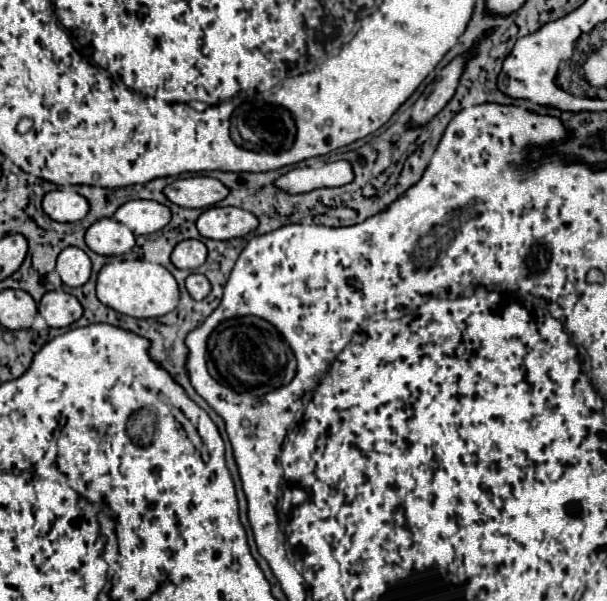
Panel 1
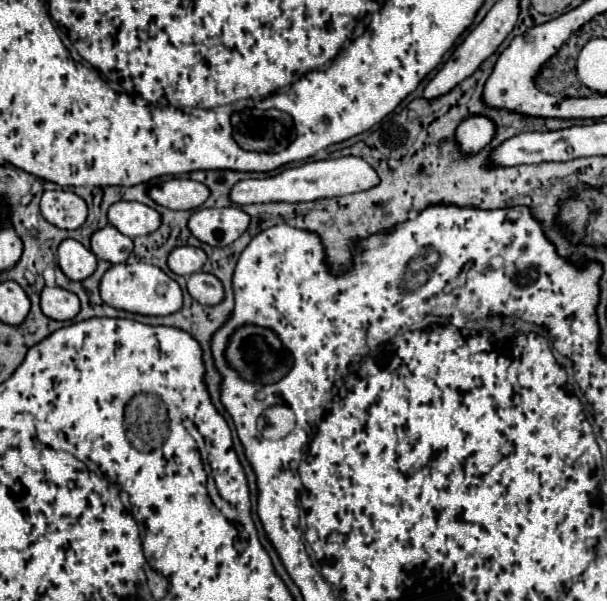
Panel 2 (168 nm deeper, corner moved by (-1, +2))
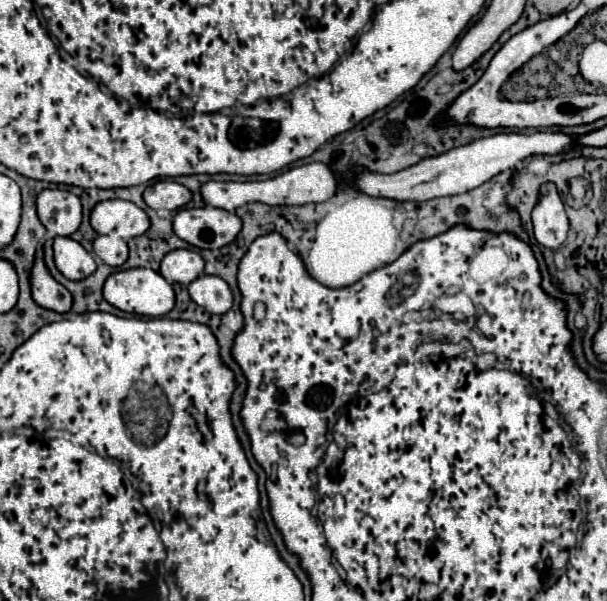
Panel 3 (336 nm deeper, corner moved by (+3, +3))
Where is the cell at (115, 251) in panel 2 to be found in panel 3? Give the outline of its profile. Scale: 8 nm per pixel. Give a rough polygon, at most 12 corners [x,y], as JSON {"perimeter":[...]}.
{"perimeter":[[98,235],[96,257],[110,267],[128,259],[128,245],[116,235]]}

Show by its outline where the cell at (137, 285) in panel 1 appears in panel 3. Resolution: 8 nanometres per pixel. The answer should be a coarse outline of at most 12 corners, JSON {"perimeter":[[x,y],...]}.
{"perimeter":[[150,267],[112,273],[104,299],[126,313],[162,317],[172,285]]}

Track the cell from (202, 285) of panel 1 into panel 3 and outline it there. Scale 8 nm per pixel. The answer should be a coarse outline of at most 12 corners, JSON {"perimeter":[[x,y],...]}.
{"perimeter":[[200,275],[188,285],[192,301],[208,313],[232,307],[226,281]]}

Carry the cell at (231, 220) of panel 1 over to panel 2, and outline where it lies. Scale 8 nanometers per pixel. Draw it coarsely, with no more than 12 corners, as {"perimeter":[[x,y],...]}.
{"perimeter":[[238,206],[202,208],[188,220],[204,244],[228,246],[250,218]]}

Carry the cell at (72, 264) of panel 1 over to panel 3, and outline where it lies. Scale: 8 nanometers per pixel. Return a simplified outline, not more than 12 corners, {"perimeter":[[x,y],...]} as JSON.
{"perimeter":[[54,237],[54,263],[72,281],[96,271],[94,255],[70,237]]}

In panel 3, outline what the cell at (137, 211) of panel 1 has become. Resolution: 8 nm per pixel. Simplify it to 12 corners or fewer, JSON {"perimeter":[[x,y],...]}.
{"perimeter":[[100,201],[90,223],[98,233],[122,239],[150,227],[132,201]]}

